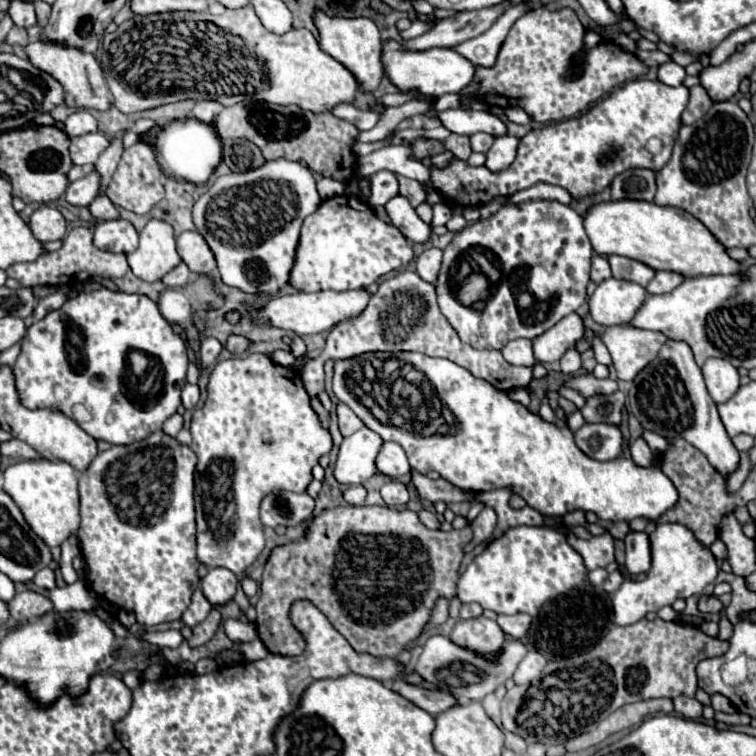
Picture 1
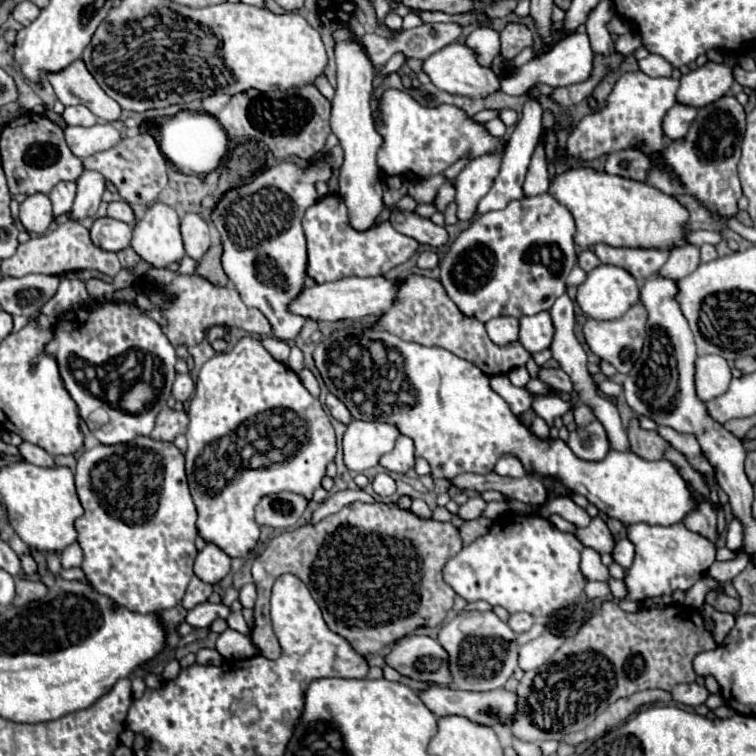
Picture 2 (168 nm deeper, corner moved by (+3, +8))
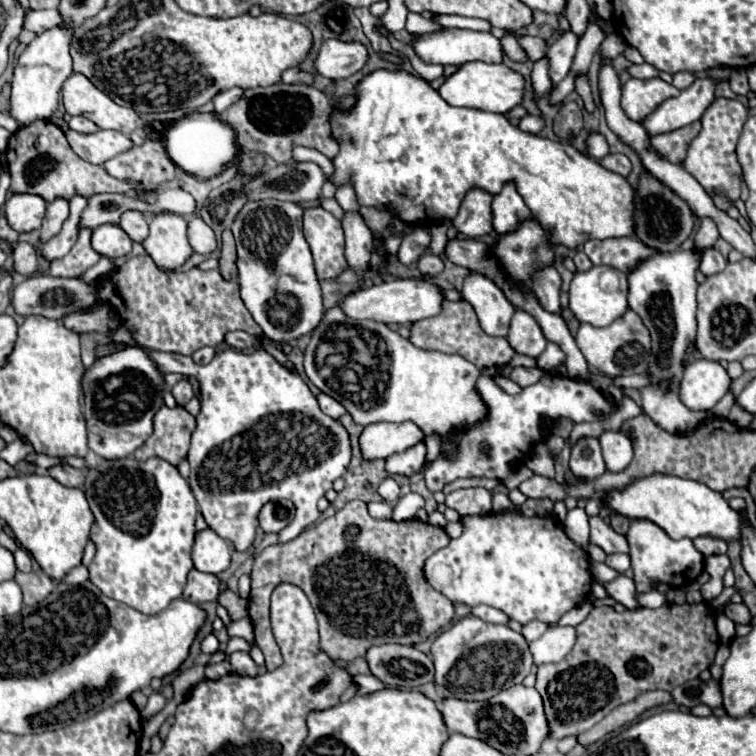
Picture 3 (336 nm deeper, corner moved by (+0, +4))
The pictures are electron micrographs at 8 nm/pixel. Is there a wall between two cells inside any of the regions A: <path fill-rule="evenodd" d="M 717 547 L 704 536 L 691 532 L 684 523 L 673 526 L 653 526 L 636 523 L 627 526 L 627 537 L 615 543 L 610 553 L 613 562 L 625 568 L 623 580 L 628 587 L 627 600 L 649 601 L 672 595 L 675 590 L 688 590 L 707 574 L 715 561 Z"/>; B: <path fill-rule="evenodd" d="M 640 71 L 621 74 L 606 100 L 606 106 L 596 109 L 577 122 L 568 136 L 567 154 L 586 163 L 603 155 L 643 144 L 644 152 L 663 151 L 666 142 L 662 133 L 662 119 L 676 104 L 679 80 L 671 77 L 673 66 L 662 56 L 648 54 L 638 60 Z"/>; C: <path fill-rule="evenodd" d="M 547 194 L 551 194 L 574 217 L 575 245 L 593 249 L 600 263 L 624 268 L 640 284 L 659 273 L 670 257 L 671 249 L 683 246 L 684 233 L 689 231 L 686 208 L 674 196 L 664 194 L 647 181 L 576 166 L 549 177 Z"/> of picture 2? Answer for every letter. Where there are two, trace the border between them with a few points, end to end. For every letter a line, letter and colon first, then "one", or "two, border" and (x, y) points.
A: two, border (627, 536), (627, 539), (633, 545), (634, 553), (633, 559), (626, 569)
B: two, border (640, 71), (651, 76), (670, 77)
C: two, border (593, 248), (598, 242), (614, 246), (669, 246), (671, 248)

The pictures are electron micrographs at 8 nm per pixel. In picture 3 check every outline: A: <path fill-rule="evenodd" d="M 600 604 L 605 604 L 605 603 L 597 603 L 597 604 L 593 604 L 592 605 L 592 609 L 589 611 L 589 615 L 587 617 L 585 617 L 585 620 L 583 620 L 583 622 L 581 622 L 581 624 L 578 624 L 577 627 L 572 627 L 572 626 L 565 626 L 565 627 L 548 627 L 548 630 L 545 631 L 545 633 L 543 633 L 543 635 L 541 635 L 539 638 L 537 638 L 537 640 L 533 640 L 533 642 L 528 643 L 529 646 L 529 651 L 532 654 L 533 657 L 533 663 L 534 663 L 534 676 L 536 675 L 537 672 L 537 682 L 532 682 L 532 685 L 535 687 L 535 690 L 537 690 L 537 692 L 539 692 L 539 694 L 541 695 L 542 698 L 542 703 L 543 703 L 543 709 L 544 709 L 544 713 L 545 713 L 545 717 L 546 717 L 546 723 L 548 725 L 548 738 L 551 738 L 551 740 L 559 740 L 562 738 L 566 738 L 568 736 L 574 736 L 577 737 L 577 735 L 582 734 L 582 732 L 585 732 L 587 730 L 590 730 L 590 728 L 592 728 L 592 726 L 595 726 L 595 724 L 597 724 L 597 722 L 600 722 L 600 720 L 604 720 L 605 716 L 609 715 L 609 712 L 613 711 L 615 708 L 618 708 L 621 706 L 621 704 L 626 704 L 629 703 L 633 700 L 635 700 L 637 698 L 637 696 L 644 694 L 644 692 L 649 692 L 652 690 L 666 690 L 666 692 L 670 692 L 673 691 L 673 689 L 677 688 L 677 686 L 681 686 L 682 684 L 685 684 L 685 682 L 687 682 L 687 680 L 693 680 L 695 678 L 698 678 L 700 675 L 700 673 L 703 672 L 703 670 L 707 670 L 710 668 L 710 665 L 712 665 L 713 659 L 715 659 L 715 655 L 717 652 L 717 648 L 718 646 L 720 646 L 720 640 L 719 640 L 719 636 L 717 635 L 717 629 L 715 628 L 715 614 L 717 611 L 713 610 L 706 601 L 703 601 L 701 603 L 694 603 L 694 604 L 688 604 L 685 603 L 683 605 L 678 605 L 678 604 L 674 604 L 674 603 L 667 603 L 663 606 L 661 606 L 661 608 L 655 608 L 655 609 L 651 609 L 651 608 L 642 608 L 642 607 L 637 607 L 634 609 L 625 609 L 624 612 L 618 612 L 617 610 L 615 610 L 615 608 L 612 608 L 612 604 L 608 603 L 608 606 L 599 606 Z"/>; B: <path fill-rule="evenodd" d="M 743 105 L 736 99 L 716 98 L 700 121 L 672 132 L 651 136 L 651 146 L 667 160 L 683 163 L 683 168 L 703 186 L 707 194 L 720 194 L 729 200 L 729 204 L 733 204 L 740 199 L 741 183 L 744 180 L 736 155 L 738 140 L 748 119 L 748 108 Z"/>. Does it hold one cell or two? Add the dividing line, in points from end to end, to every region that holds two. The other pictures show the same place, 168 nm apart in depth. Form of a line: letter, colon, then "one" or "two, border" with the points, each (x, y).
A: two, border (575, 627), (575, 640), (571, 649), (559, 661), (544, 663), (535, 668)
B: two, border (700, 120), (700, 129), (690, 142), (682, 160), (683, 162)

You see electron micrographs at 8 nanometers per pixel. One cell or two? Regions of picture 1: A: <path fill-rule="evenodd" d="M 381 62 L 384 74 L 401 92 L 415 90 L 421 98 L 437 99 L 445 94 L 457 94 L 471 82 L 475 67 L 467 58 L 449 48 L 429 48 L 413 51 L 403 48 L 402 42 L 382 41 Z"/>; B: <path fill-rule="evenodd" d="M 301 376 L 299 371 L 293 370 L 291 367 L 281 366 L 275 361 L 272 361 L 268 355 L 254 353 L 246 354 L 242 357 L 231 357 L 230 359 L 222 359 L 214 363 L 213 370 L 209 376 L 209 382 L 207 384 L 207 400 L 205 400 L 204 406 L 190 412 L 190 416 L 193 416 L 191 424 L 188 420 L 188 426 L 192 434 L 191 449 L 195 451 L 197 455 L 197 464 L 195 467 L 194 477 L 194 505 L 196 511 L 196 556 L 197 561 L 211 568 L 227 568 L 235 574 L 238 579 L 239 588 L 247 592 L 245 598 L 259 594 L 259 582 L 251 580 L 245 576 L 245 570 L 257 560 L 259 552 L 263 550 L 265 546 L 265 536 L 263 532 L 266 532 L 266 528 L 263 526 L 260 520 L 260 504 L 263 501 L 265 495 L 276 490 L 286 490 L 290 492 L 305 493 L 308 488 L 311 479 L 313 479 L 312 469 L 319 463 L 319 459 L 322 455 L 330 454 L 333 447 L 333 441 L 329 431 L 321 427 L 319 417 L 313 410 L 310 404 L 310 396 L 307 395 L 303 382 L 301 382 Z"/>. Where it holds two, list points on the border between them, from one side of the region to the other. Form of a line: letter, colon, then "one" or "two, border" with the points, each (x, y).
A: one
B: one

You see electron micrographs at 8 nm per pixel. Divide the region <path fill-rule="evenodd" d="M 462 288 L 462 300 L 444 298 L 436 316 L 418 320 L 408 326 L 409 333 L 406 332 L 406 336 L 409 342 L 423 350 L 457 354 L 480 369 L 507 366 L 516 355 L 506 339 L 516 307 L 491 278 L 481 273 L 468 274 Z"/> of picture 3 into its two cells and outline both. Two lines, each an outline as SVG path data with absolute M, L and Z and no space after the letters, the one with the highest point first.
M470 273L461 292L477 314L479 325L489 336L506 338L516 307L505 297L503 290L491 278Z
M444 298L441 310L436 316L413 322L408 326L406 336L409 342L423 350L457 354L477 366L477 368L501 368L507 366L516 355L514 348L506 338L493 337L485 333L479 325L477 314L467 300L449 300Z

